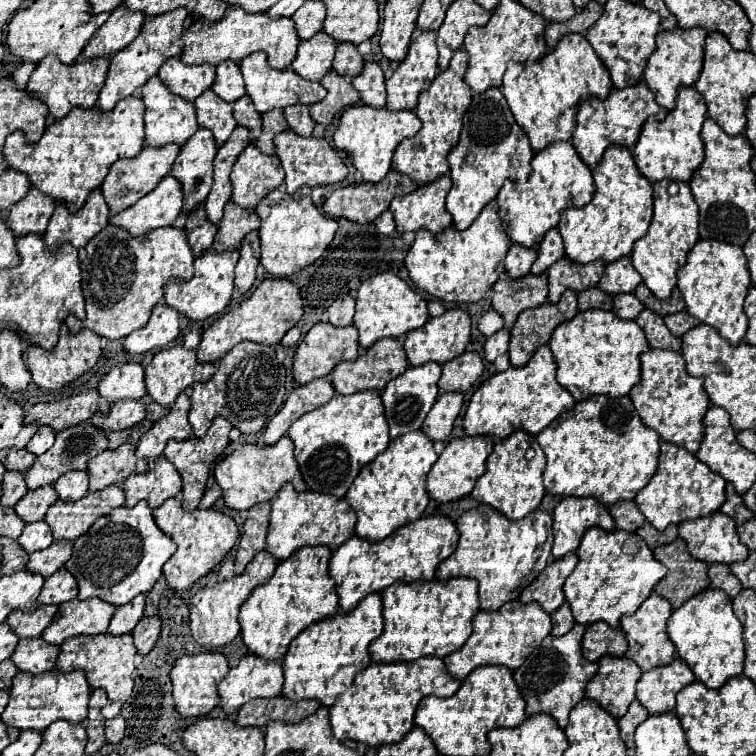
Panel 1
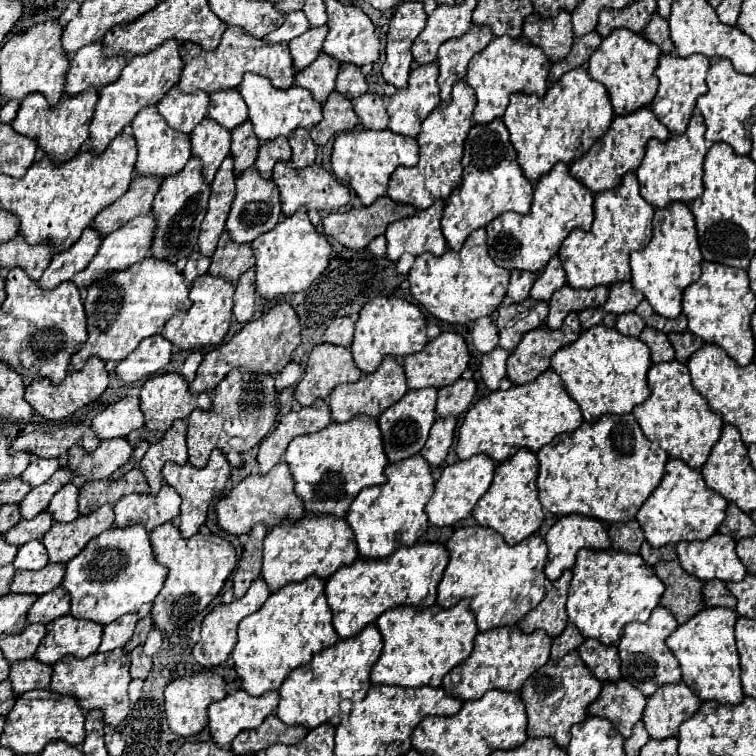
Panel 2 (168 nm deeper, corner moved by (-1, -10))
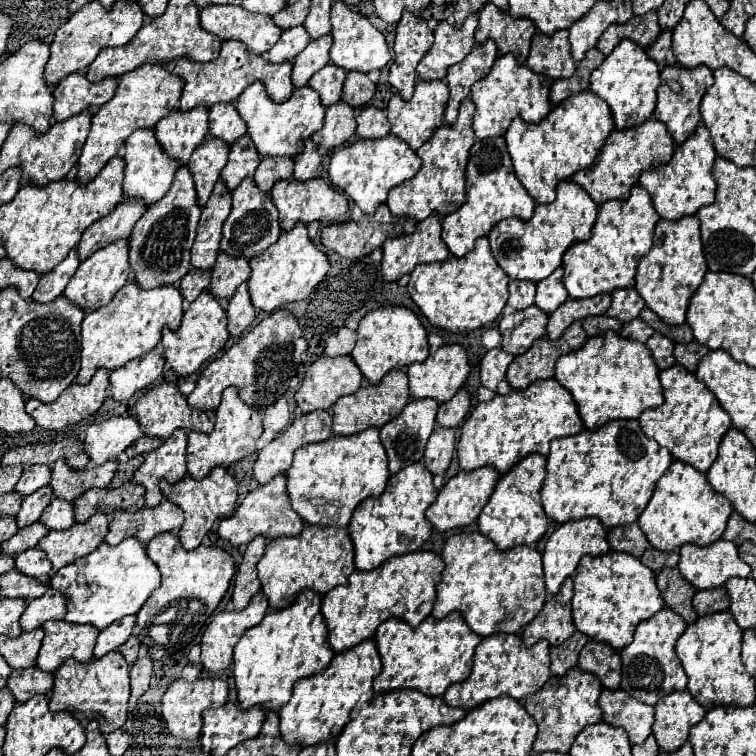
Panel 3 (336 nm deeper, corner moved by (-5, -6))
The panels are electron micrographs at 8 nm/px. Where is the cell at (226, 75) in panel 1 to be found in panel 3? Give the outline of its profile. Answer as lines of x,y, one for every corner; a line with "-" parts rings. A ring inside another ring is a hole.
216,103
210,107
210,135
232,145
240,135
246,133
246,123
238,115
236,103

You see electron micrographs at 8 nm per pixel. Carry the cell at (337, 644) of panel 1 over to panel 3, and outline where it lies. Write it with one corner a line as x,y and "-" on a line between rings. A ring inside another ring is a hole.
366,639
350,651
336,653
332,663
318,675
302,677
292,687
292,697
280,707
280,733
286,743
314,745
336,739
342,727
352,721
358,711
374,697
372,681
380,673
380,655
374,639

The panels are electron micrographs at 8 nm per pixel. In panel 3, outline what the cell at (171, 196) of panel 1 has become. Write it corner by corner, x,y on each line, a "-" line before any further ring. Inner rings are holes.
116,239
114,243
92,253
86,261
80,263
76,273
72,275
64,295
68,299
72,299
76,305
80,305
84,311
94,311
96,307
106,305
114,297
114,293
128,281
128,275
132,271
128,251
130,251
130,241
128,239

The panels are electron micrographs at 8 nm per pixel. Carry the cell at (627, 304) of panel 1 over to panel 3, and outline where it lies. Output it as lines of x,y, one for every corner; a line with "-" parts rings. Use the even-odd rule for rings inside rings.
636,317
636,319
628,321
628,323
624,323
622,329
620,329
620,335
622,335
622,337
636,339
636,341
642,341
642,343
644,343
652,333
654,333
654,331
652,331
640,317

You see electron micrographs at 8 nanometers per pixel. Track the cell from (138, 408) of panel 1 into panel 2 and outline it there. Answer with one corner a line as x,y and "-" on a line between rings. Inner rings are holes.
110,439
98,445
96,451
90,455
84,453
80,445
74,445
66,455
66,467
82,479
82,483
88,481
102,481
110,479
112,473
122,467
132,455
132,447
126,439

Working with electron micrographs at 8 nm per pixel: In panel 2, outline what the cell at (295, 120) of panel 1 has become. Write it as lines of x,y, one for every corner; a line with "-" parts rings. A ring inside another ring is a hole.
298,129
290,137
290,147
292,147
292,161
290,167
302,169
308,167
316,161
316,145
308,135
308,129

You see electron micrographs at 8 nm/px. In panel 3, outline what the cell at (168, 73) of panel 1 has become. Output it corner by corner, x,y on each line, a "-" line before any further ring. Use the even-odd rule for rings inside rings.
194,107
190,111
174,109
156,123
154,131
170,157
186,165
192,151
208,133
208,107

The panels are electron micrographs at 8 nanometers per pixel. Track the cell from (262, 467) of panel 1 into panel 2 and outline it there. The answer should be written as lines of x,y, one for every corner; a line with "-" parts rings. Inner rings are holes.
282,461
270,469
268,475
250,475
240,481
228,497
222,497
216,505
218,513
218,527
230,535
244,535
256,523
266,525
268,529
280,525
282,521
296,523
304,515
304,505
294,493
294,479
288,471
288,465

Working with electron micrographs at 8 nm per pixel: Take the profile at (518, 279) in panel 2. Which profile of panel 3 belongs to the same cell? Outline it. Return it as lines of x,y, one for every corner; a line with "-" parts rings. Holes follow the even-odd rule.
512,279
510,281
510,299
508,299
508,305
512,307
512,311
530,307
534,303
534,293
536,293
536,283
534,281

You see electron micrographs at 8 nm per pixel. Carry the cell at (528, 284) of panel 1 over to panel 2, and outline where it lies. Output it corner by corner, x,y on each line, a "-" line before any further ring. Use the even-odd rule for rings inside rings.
528,297
522,303
512,303
508,307
508,301
504,301
498,309
498,335
500,335
500,347
506,351
514,351
522,339
532,329
538,329
546,323
548,317
548,303
536,301

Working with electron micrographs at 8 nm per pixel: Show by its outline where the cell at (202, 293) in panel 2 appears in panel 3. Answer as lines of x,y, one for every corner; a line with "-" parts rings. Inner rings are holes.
202,291
198,295
198,299
188,305
188,311
184,313
184,319
182,319
182,325
178,327
178,331
172,331
168,327
166,327
166,331
162,331
160,343
162,343
168,367
172,371
176,371
176,375
188,375
188,373
196,371
204,361
208,361
220,349
224,349
224,345
228,341
226,323
228,323
226,311
224,311
220,299
216,299
210,291

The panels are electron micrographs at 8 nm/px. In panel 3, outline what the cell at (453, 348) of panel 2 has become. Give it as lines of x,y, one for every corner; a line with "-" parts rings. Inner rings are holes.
442,345
430,353
426,361
406,367
410,379
410,397
432,397
436,401
448,401
464,385
470,365
468,353
462,345

